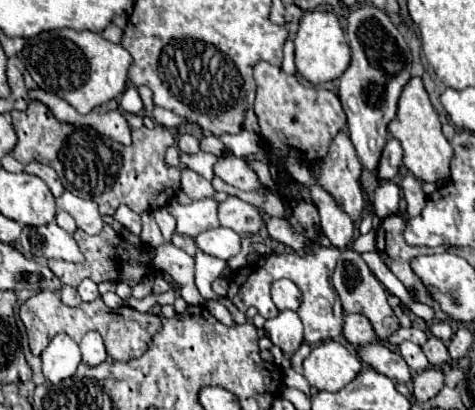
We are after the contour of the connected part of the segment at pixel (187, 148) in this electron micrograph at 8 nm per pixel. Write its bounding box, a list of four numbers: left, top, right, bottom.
[178,133,200,153]

